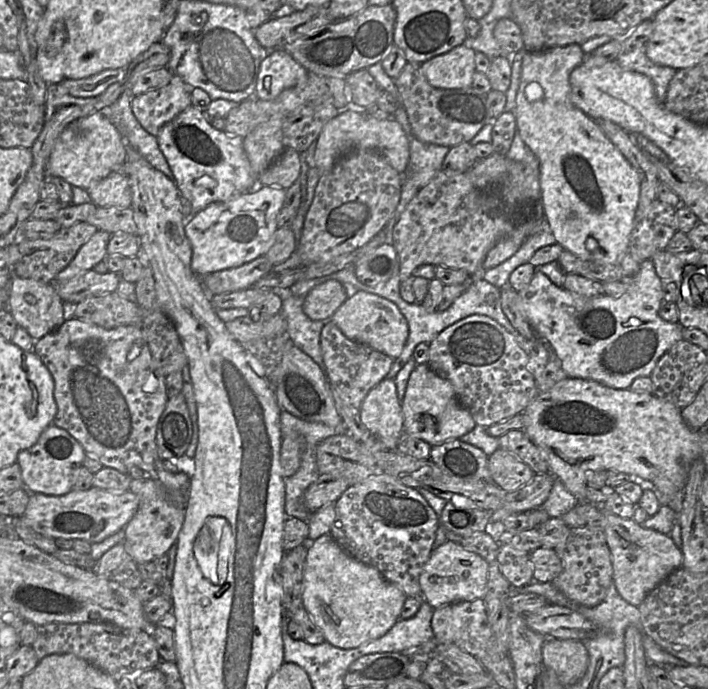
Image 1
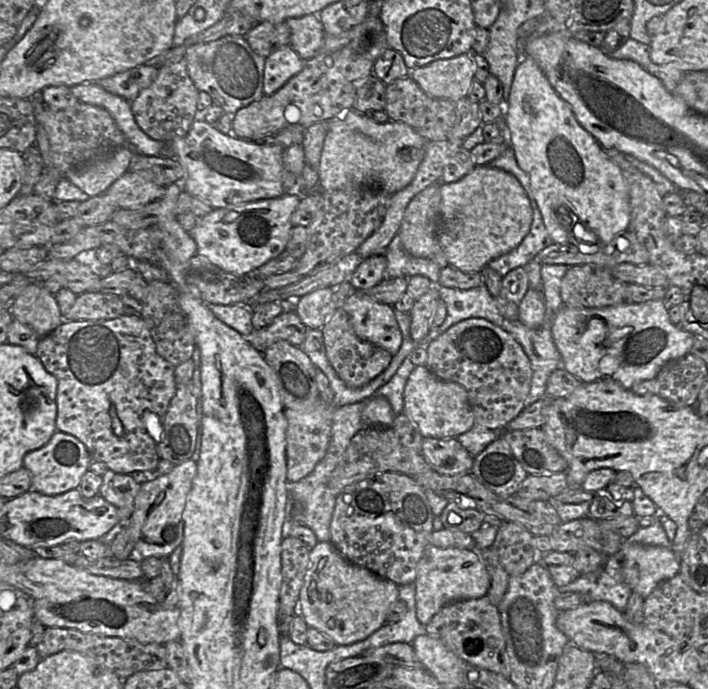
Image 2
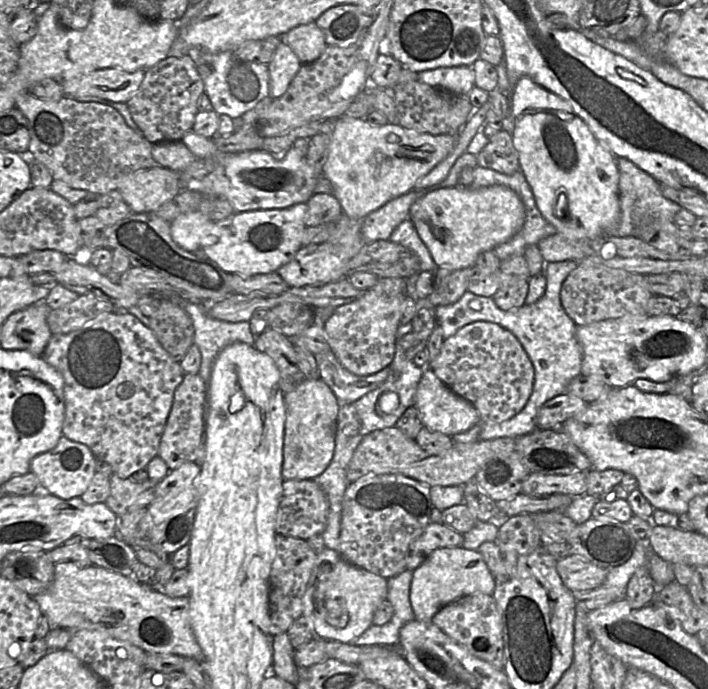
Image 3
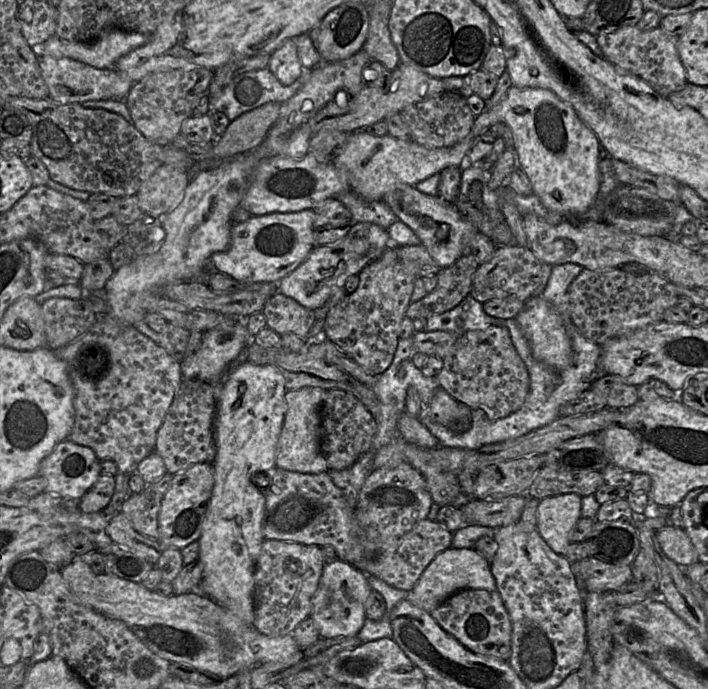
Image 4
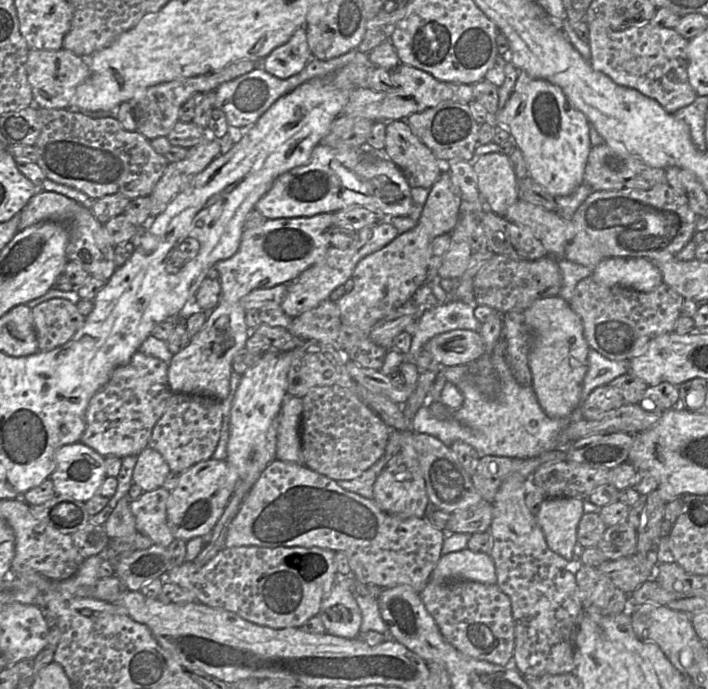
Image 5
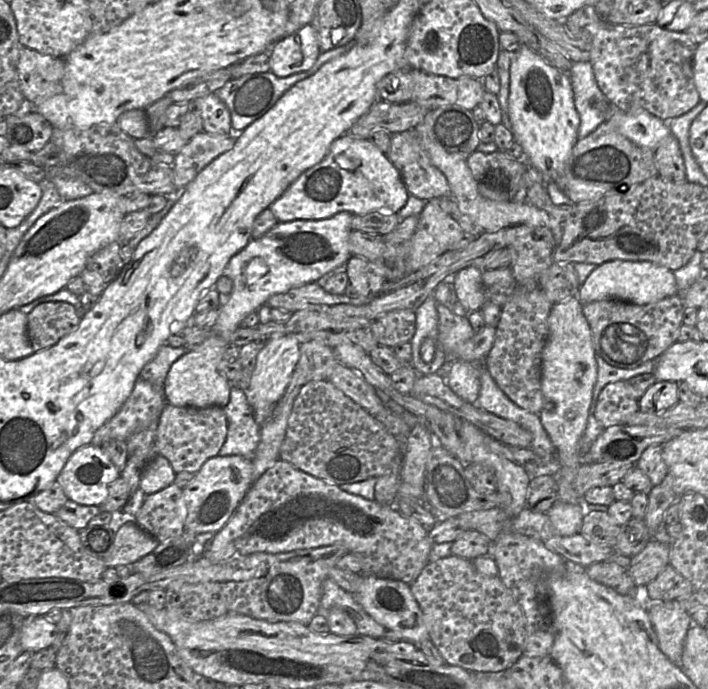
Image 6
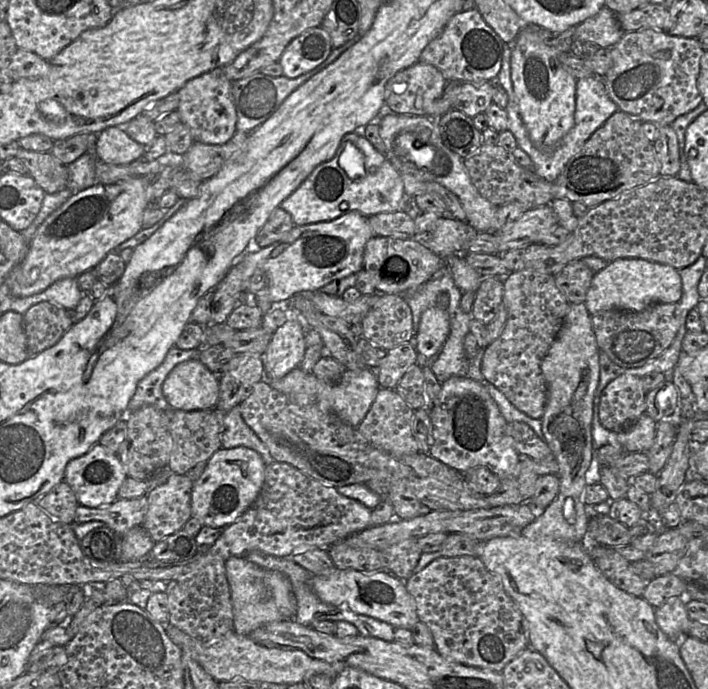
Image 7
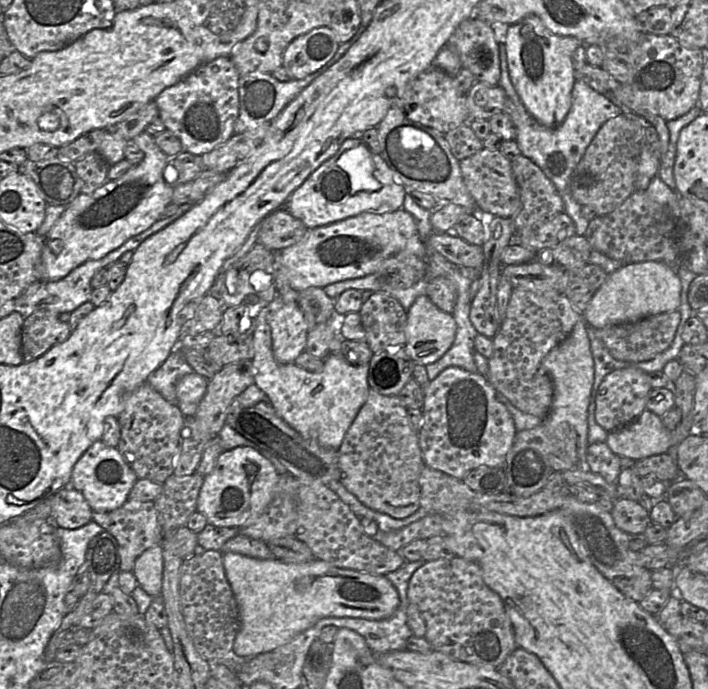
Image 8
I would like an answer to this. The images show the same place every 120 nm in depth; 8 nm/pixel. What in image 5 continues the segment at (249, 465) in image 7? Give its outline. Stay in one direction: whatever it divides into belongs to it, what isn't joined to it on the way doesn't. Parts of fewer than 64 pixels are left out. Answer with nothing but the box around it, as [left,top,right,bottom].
[166,459,239,541]

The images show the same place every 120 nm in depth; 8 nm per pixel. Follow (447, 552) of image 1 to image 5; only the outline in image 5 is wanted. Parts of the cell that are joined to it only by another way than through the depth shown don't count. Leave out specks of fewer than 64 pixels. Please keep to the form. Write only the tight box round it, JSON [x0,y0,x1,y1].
[430,548,496,584]

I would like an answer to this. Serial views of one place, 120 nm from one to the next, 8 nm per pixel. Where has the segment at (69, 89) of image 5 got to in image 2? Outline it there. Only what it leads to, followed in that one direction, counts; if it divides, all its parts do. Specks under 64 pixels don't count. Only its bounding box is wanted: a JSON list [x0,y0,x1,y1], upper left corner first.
[96,64,159,101]

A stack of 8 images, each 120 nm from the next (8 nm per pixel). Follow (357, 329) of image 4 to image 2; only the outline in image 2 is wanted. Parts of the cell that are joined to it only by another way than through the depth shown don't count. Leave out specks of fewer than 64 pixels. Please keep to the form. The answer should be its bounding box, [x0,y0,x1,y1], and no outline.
[322,307,393,388]

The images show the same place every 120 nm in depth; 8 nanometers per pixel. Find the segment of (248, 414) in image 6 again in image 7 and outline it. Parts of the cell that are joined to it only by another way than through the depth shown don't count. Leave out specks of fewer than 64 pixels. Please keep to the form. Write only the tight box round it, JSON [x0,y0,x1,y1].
[222,405,275,465]

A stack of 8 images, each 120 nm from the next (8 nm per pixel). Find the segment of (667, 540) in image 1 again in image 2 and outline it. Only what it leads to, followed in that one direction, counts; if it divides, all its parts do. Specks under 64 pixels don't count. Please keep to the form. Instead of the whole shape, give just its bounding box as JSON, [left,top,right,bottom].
[622,543,680,599]

